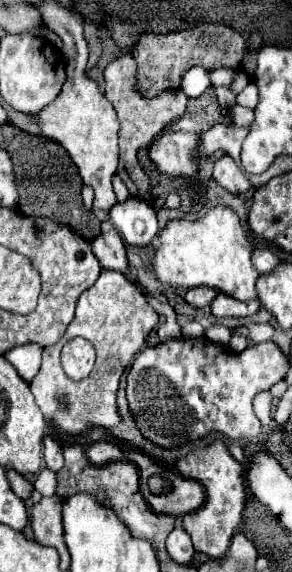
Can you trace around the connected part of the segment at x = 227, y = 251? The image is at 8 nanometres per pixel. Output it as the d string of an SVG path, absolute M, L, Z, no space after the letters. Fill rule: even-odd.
M226 205L210 207L200 219L172 219L158 235L158 243L152 251L150 263L154 277L162 285L176 289L192 287L214 287L230 297L240 301L256 299L256 277L258 271L250 261L252 241L246 237L246 231L238 215Z

